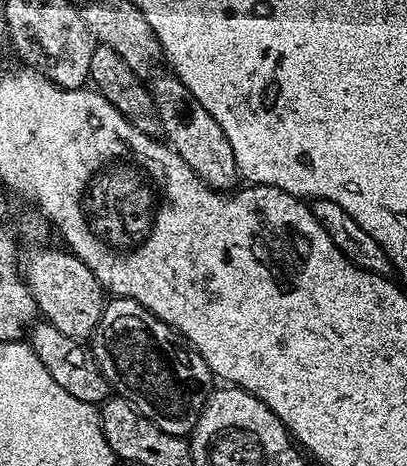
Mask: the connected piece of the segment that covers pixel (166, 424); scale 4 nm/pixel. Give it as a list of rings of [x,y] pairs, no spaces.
[[[114,297],[107,300],[100,323],[89,338],[88,349],[111,390],[156,423],[160,431],[177,437],[194,432],[216,378],[202,356],[182,340],[178,330],[132,298]]]

